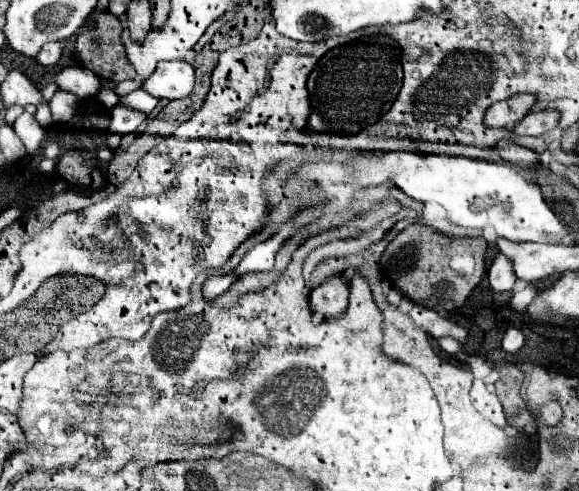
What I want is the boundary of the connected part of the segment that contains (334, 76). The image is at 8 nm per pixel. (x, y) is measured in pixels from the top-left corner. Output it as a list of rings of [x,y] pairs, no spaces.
[[[389,37],[371,39],[365,43],[353,41],[337,49],[331,49],[319,59],[307,79],[307,91],[311,99],[311,115],[303,131],[305,137],[337,135],[351,137],[365,127],[377,123],[381,115],[393,105],[399,95],[403,71],[401,71],[401,49]]]

